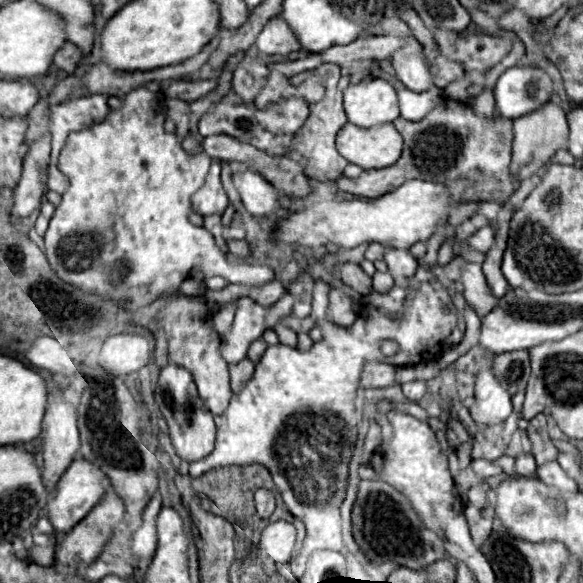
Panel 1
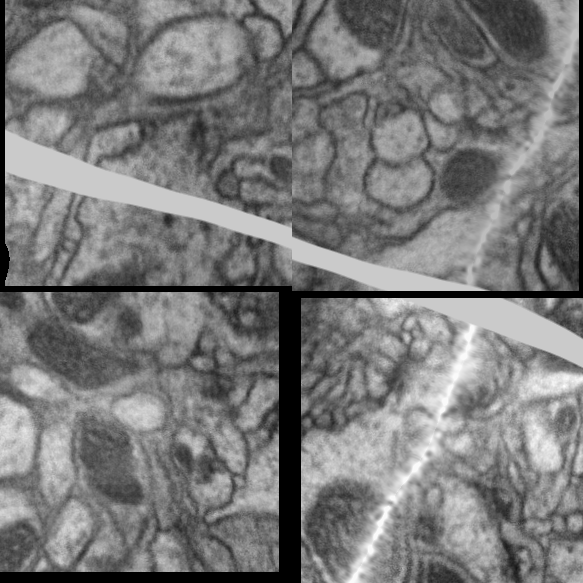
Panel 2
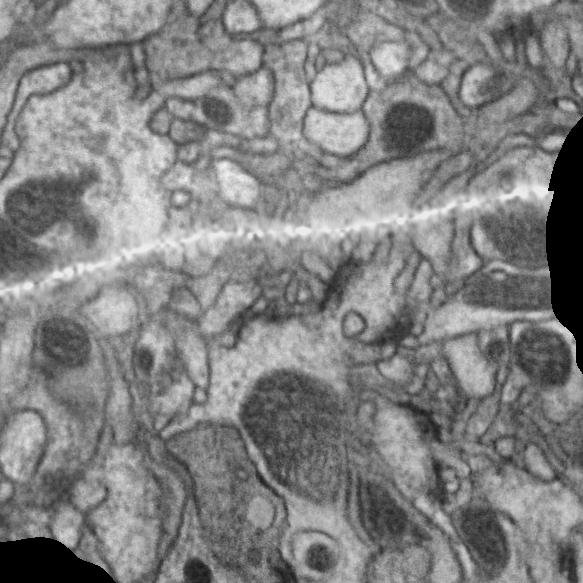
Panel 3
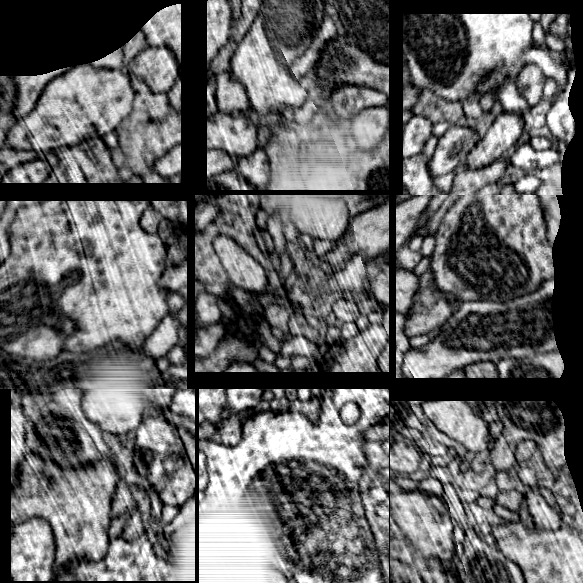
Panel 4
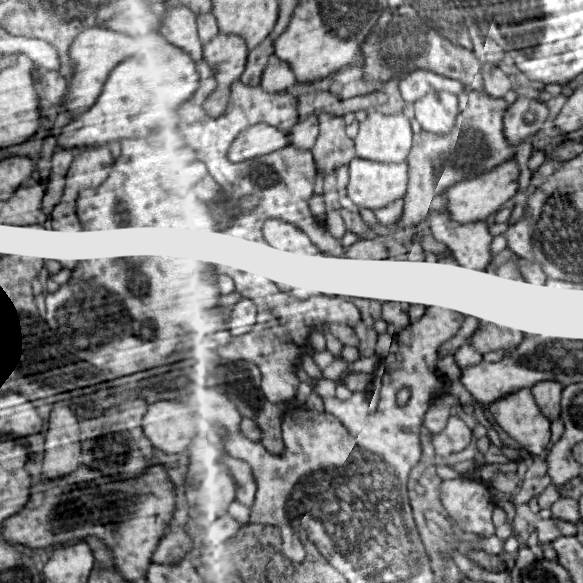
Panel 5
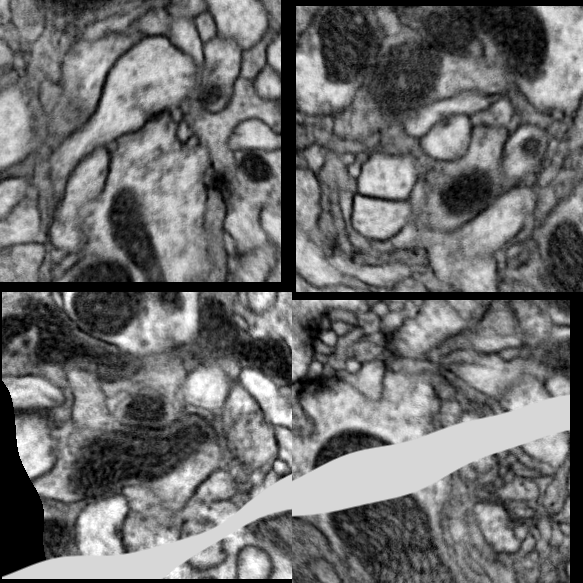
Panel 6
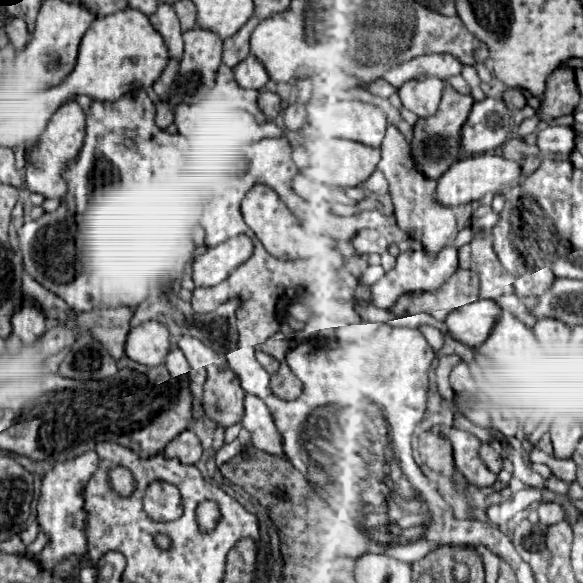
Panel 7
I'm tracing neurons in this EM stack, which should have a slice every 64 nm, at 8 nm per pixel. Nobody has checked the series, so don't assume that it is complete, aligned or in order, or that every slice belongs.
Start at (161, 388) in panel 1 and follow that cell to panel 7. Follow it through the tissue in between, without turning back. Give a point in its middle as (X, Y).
(224, 399)

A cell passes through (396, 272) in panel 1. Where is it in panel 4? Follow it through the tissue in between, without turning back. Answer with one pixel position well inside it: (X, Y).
(346, 311)

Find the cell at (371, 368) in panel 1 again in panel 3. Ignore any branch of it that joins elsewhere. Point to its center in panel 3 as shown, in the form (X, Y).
(366, 353)

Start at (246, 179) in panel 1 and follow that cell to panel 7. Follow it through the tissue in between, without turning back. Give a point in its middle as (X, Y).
(263, 210)

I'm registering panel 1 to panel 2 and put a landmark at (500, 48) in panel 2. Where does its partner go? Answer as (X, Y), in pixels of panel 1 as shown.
(473, 7)

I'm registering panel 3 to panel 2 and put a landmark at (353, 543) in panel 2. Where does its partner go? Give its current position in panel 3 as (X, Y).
(290, 431)

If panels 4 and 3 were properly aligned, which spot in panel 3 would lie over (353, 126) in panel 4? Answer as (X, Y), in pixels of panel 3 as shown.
(374, 60)

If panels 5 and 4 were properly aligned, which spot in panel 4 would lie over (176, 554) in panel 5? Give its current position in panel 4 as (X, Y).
(134, 519)

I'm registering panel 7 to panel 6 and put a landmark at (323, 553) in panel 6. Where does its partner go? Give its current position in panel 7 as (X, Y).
(283, 477)

